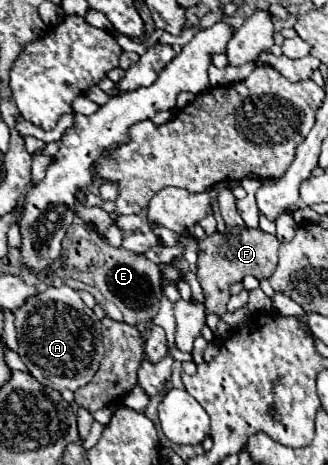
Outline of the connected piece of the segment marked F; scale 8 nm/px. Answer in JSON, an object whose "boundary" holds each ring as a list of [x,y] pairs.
{"boundary":[[[225,227],[223,233],[207,235],[205,239],[197,241],[199,247],[199,259],[197,259],[197,281],[203,287],[205,295],[205,309],[207,313],[223,315],[227,311],[227,301],[231,297],[229,285],[243,281],[245,275],[253,275],[257,279],[271,277],[277,267],[277,249],[279,241],[275,235],[269,235],[265,231],[251,229],[251,227]]]}

